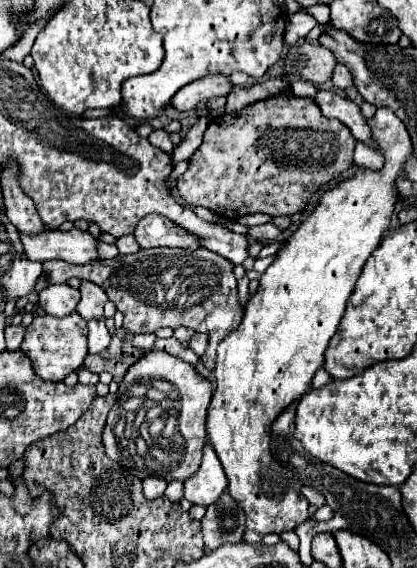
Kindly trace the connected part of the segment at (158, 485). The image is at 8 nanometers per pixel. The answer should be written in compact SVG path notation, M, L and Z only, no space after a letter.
M147 477L147 479L143 481L143 493L145 493L145 497L147 497L149 501L163 497L165 487L167 487L167 483L165 483L163 479L157 479L157 477Z

